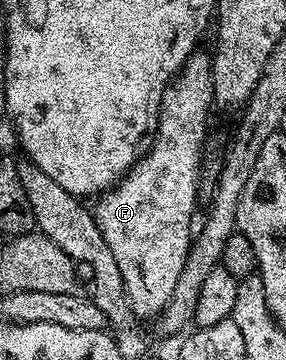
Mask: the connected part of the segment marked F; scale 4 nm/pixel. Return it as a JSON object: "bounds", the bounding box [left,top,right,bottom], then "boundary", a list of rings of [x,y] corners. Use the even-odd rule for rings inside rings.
{"bounds":[94,50,214,318],"boundary":[[[197,50],[184,64],[180,75],[164,91],[164,98],[160,101],[160,120],[146,151],[120,179],[119,184],[95,201],[94,215],[102,230],[102,238],[106,238],[118,262],[118,270],[122,270],[122,282],[126,282],[126,294],[130,294],[136,317],[156,318],[163,313],[164,307],[170,302],[170,294],[174,294],[178,274],[182,274],[182,266],[186,266],[194,235],[192,215],[196,212],[196,183],[200,180],[200,147],[204,144],[204,127],[208,124],[208,111],[211,108],[214,108],[212,57],[207,51]]]}

